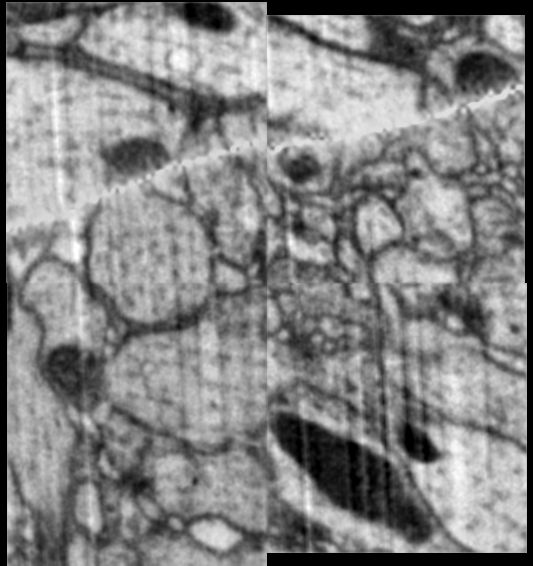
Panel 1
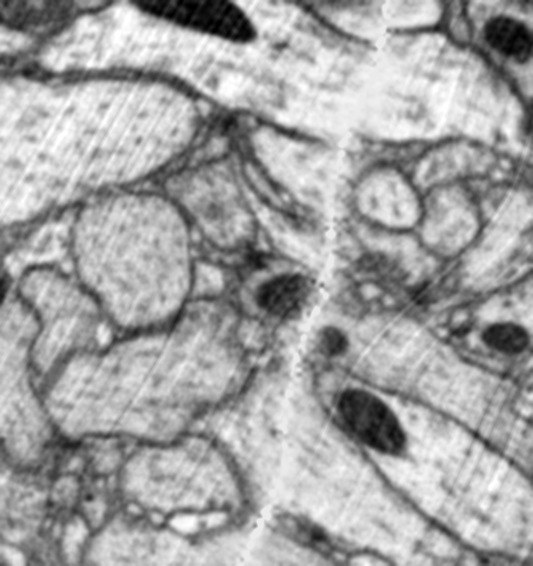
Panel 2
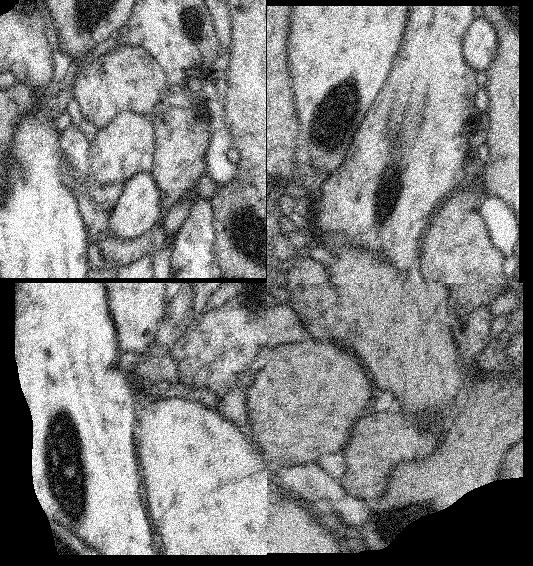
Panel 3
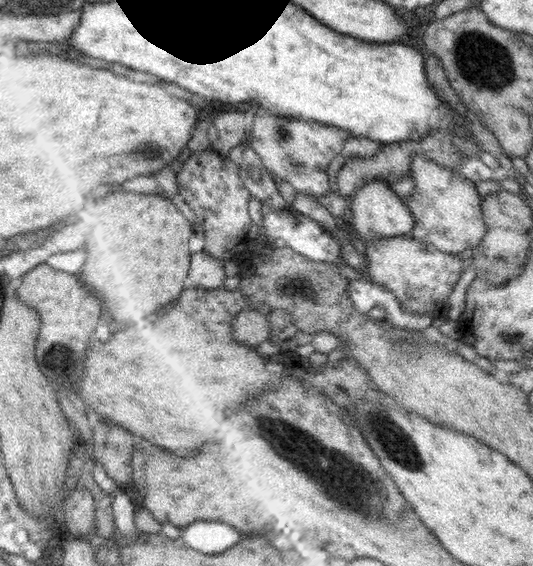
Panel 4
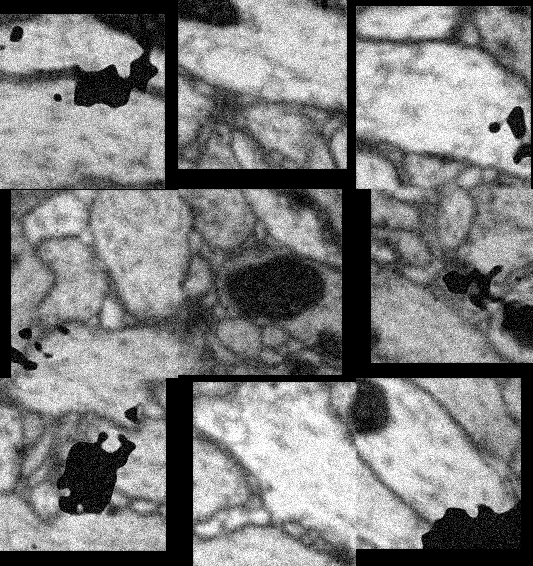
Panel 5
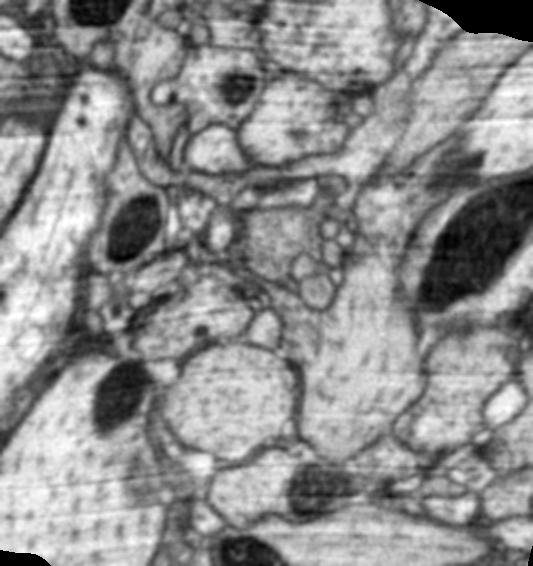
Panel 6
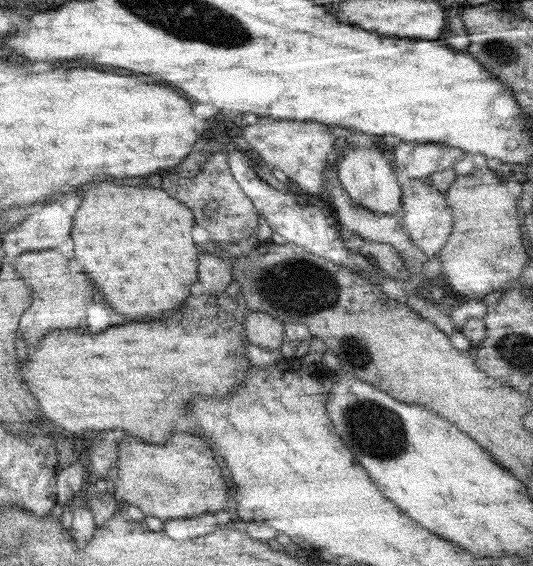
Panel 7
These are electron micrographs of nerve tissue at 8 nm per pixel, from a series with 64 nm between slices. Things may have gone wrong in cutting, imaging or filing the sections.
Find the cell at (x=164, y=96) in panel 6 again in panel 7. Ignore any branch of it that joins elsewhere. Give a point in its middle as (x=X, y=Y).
(x=425, y=215)

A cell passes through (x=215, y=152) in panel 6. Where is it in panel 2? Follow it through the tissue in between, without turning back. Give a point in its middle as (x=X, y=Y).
(x=384, y=196)

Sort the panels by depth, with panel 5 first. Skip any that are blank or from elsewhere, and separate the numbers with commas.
5, 7, 2, 3, 4, 1, 6

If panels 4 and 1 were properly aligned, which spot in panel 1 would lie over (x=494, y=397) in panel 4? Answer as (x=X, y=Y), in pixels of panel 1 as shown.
(x=508, y=387)

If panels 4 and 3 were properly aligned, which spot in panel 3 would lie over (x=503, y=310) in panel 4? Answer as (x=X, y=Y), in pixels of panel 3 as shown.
(x=171, y=46)

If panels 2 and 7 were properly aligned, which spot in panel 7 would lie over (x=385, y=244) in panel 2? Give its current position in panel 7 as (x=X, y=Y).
(x=373, y=232)

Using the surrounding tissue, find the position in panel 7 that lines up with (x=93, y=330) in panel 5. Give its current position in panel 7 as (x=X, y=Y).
(x=79, y=331)

